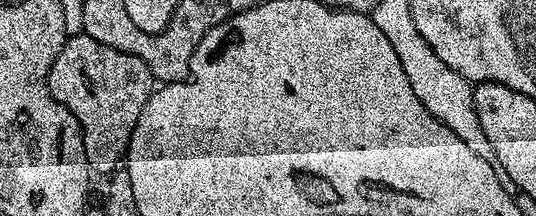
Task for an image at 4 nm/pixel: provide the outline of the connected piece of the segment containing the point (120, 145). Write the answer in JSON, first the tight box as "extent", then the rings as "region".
{"extent":[48,31,154,175],"region":[[[80,31],[77,32],[77,37],[76,34],[69,36],[62,51],[58,51],[58,59],[54,59],[50,67],[48,86],[54,99],[66,106],[78,119],[89,170],[93,174],[104,173],[103,175],[117,172],[125,160],[130,135],[134,135],[134,127],[138,123],[138,115],[142,115],[142,107],[146,107],[154,91],[154,78],[146,63],[126,51],[106,47],[106,43],[98,43],[98,39]]]}

